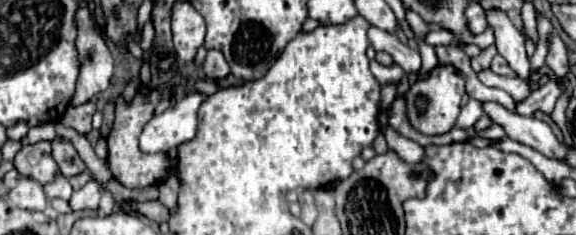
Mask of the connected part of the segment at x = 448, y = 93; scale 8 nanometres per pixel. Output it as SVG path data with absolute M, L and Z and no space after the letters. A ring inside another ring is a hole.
M435 67L435 71L431 73L431 77L427 81L417 81L407 93L405 93L405 103L407 103L407 117L409 123L423 135L443 135L447 131L453 129L456 120L461 111L461 99L465 93L465 85L463 79L459 75L455 75L453 67ZM417 95L427 95L429 99L429 107L425 111L425 115L419 115L415 109L415 97Z

